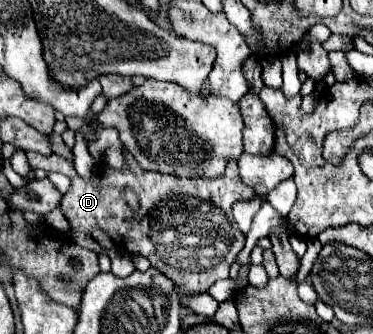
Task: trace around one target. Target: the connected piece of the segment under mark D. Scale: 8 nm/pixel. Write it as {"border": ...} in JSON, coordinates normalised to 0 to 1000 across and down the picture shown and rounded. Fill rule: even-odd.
{"border":[[[86,452],[70,464],[80,500],[155,512],[193,542],[182,584],[166,596],[166,638],[193,692],[247,698],[252,686],[273,686],[311,740],[386,763],[408,799],[424,799],[445,829],[456,829],[493,883],[552,877],[563,853],[617,829],[617,793],[654,740],[654,698],[622,650],[622,614],[686,590],[681,566],[638,536],[633,482],[617,482],[606,524],[584,536],[483,536],[418,512],[381,512],[370,482],[332,452],[332,500],[300,506],[284,488],[268,488],[247,536],[220,536],[198,512],[198,488],[161,464],[118,470]],[[338,560],[354,560],[370,578],[370,638],[300,620],[300,584],[316,584]],[[402,668],[413,668],[413,686]]]}

